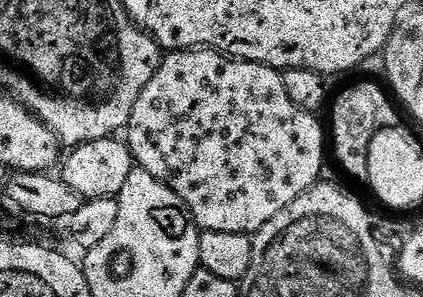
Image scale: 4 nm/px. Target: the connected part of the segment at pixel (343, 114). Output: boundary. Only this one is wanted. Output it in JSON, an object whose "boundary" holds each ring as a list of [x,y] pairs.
{"boundary":[[[361,82],[358,86],[347,87],[334,100],[333,115],[329,118],[330,123],[328,122],[331,127],[332,157],[334,154],[338,164],[355,181],[361,183],[364,183],[369,176],[369,149],[373,137],[379,132],[383,132],[383,128],[395,128],[402,125],[403,122],[403,119],[397,115],[398,107],[395,105],[394,99],[387,93],[386,87],[381,86],[376,86],[373,82]]]}

